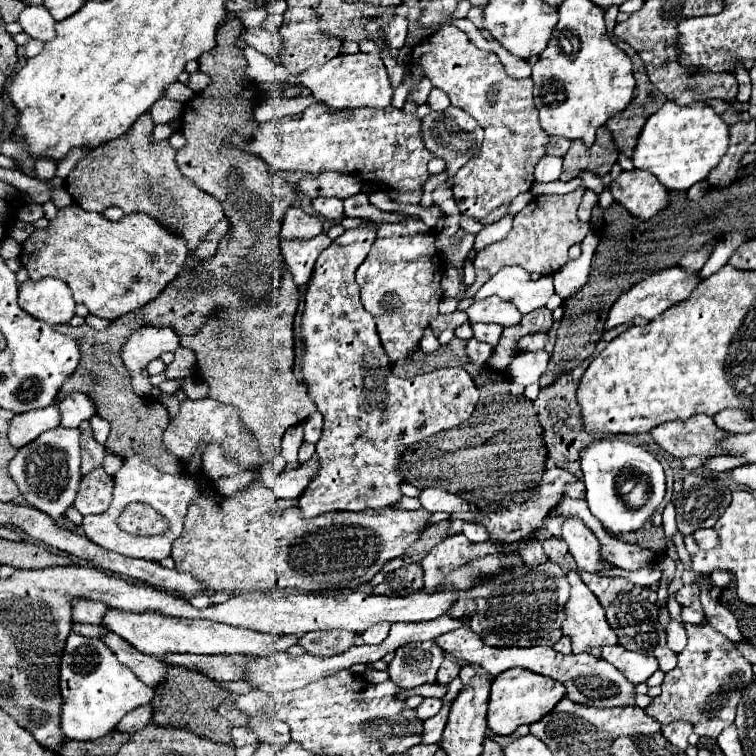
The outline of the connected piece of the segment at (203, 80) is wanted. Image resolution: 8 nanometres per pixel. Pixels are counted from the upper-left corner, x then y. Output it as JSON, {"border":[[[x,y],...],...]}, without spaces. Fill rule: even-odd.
{"border":[[[197,71],[190,75],[188,86],[196,93],[201,92],[207,88],[211,83],[211,79],[206,74],[203,74],[201,71]]]}

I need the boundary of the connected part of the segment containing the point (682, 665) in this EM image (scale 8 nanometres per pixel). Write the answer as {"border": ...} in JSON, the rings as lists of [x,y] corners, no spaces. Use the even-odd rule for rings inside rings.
{"border":[[[685,624],[685,630],[689,640],[685,650],[677,656],[677,668],[665,674],[663,692],[653,698],[653,702],[645,708],[645,714],[655,718],[663,726],[675,720],[691,722],[695,734],[717,738],[721,730],[735,720],[735,708],[741,694],[729,692],[735,688],[745,688],[753,680],[751,664],[735,650],[731,640],[715,632],[711,626]]]}

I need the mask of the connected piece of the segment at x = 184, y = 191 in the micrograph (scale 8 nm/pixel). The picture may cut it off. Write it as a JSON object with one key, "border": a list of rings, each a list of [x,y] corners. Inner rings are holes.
{"border":[[[143,114],[127,134],[107,144],[97,146],[75,170],[65,178],[65,190],[73,196],[73,202],[89,212],[103,212],[111,206],[121,208],[125,214],[145,212],[159,220],[169,232],[185,238],[189,254],[185,268],[195,268],[201,260],[195,256],[197,246],[207,232],[225,218],[223,206],[209,194],[201,192],[191,180],[187,180],[175,162],[175,150],[169,140],[151,142],[151,130],[155,128],[149,114]]]}

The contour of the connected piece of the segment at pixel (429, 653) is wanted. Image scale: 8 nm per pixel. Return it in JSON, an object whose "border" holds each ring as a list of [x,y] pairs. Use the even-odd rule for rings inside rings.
{"border":[[[409,644],[395,650],[393,660],[389,662],[389,676],[401,688],[413,688],[421,684],[433,684],[437,680],[437,668],[441,666],[445,652],[433,644]],[[403,660],[403,668],[401,662]],[[401,678],[401,680],[399,680]]]}

